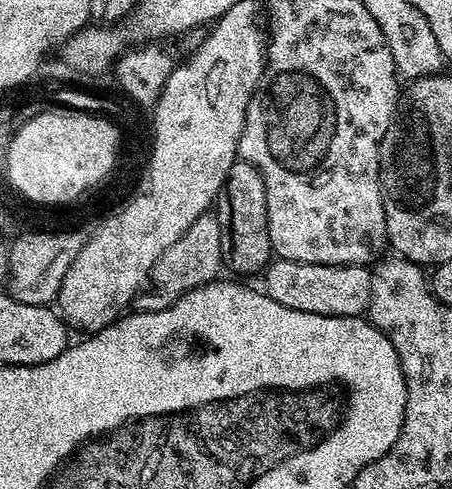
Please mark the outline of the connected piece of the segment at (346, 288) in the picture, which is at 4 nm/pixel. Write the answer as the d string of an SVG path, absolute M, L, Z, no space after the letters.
M277 258L264 269L264 276L265 295L279 302L279 306L287 306L291 310L303 310L307 314L361 316L373 298L371 294L373 277L370 269L359 264L323 266Z

